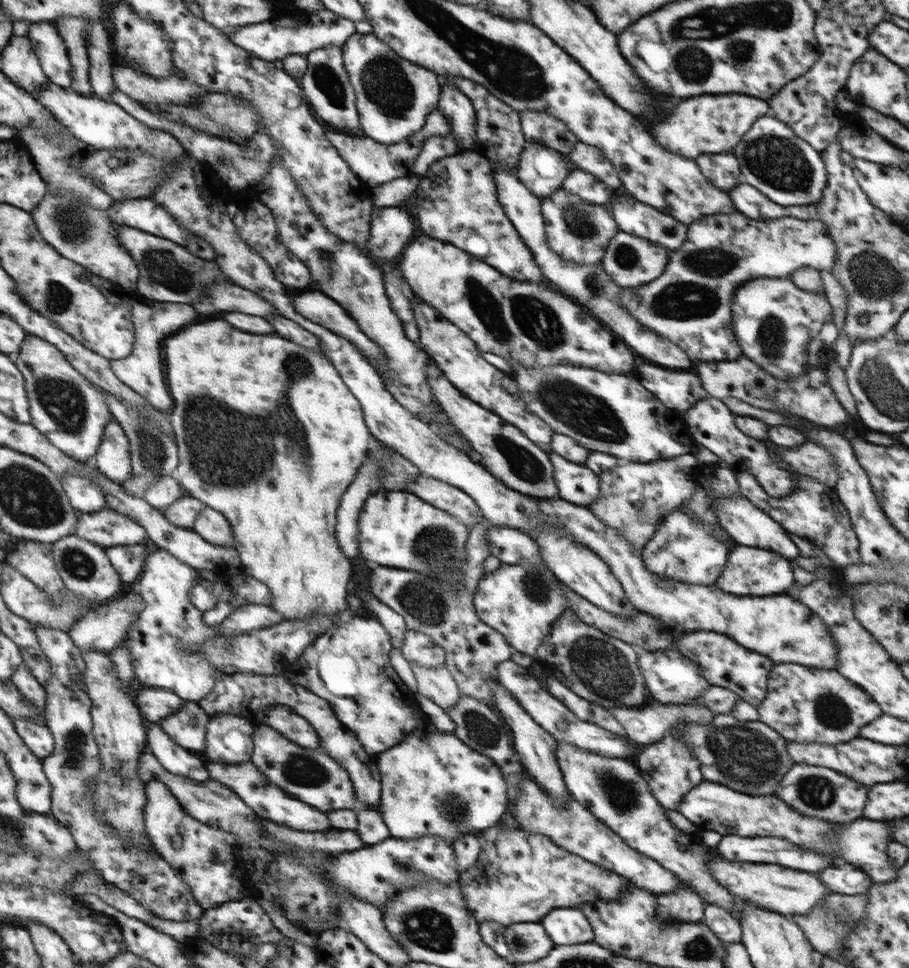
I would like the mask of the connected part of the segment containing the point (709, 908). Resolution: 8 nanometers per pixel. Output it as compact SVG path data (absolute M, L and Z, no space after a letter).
M705 904L702 922L713 930L723 944L741 942L741 924L726 910L716 905Z

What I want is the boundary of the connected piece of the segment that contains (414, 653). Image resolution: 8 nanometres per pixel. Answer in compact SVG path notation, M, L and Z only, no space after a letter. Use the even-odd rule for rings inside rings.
M407 629L405 641L400 649L402 656L410 663L438 668L445 664L445 652L427 634Z

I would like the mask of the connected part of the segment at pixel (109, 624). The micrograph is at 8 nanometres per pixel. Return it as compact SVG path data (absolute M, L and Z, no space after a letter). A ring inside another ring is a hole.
M133 591L130 594L90 610L85 618L80 619L69 631L75 643L83 650L99 650L100 652L114 652L121 644L128 640L129 632L136 621L140 621L141 614L146 610L147 601L140 591Z

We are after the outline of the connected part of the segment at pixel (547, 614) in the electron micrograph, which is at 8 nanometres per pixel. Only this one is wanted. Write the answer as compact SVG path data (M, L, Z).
M503 564L492 573L485 573L474 595L477 615L486 625L497 629L516 650L534 658L538 647L548 638L553 625L564 614L567 598L561 581L554 573L538 564Z

